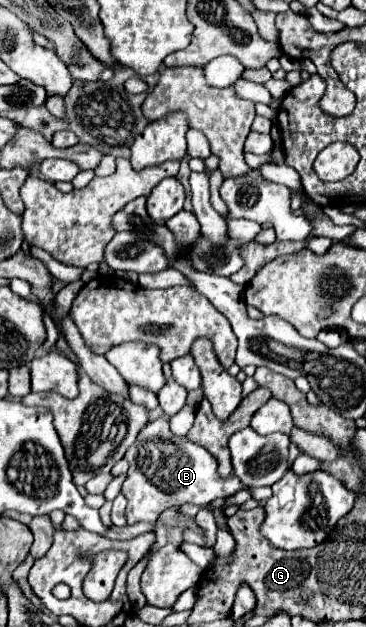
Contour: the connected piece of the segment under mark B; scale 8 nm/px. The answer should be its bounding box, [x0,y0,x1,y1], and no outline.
[122,417,242,525]

